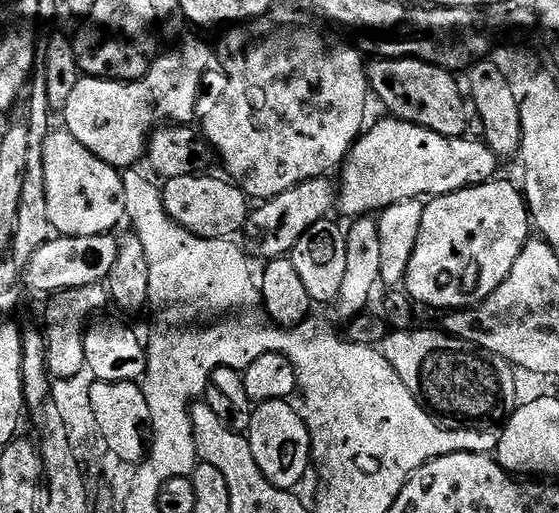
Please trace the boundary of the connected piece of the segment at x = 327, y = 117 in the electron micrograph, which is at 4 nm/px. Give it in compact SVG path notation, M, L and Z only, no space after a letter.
M262 16L258 19L244 22L234 27L222 40L222 50L226 54L232 54L223 58L222 68L227 78L226 84L216 100L206 99L199 105L198 118L201 122L200 133L207 142L210 143L211 151L222 161L222 166L227 170L229 181L239 186L250 200L265 200L275 198L284 192L288 192L296 184L304 180L312 180L329 175L329 170L337 171L346 161L347 154L350 153L351 146L359 139L363 133L364 125L362 121L366 118L366 94L368 98L368 66L364 61L363 55L342 43L336 42L332 37L310 27L310 26L292 26L290 24L280 24L270 20L268 16Z

